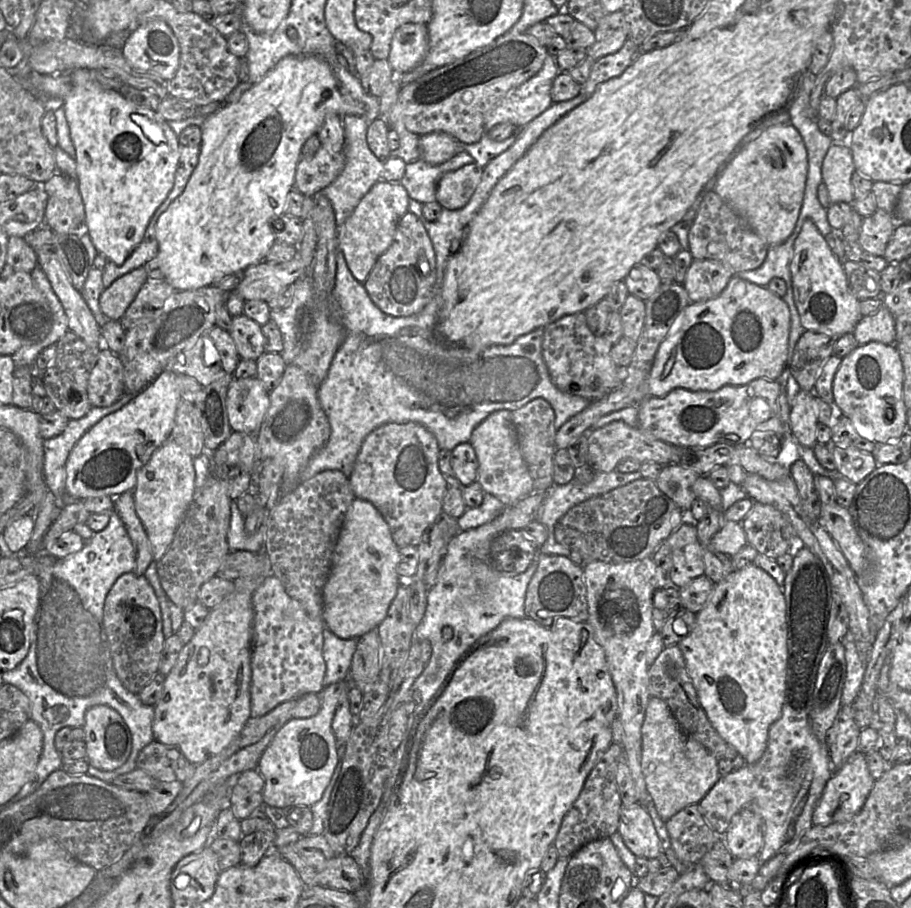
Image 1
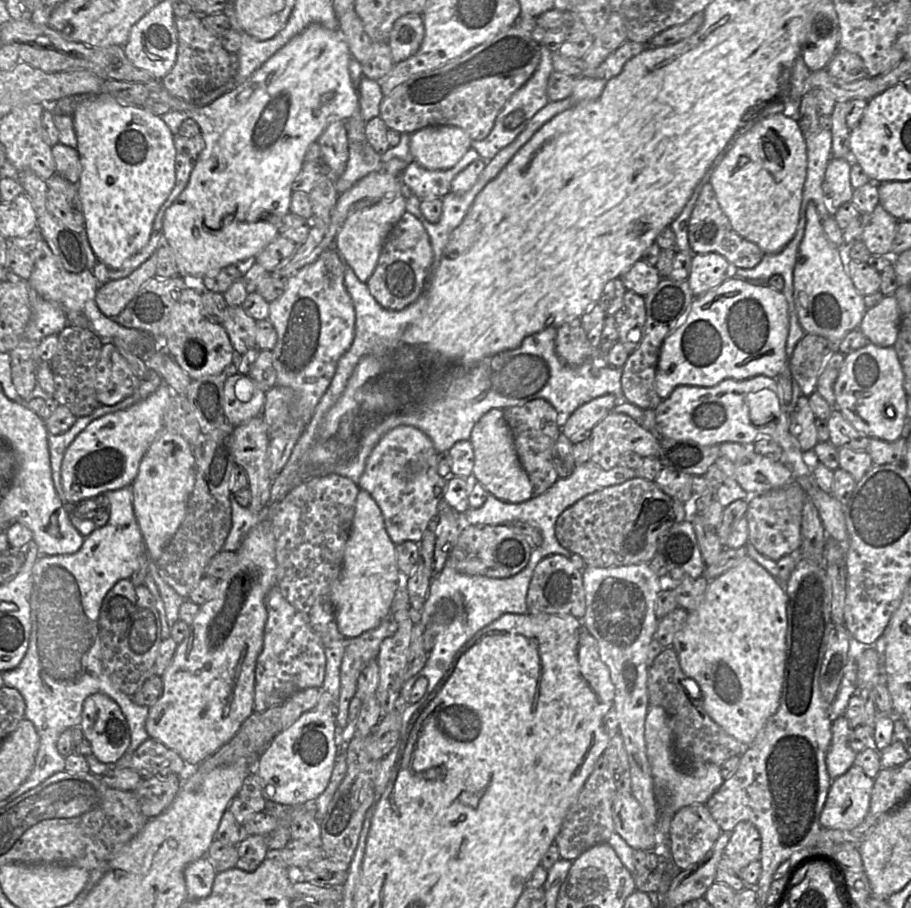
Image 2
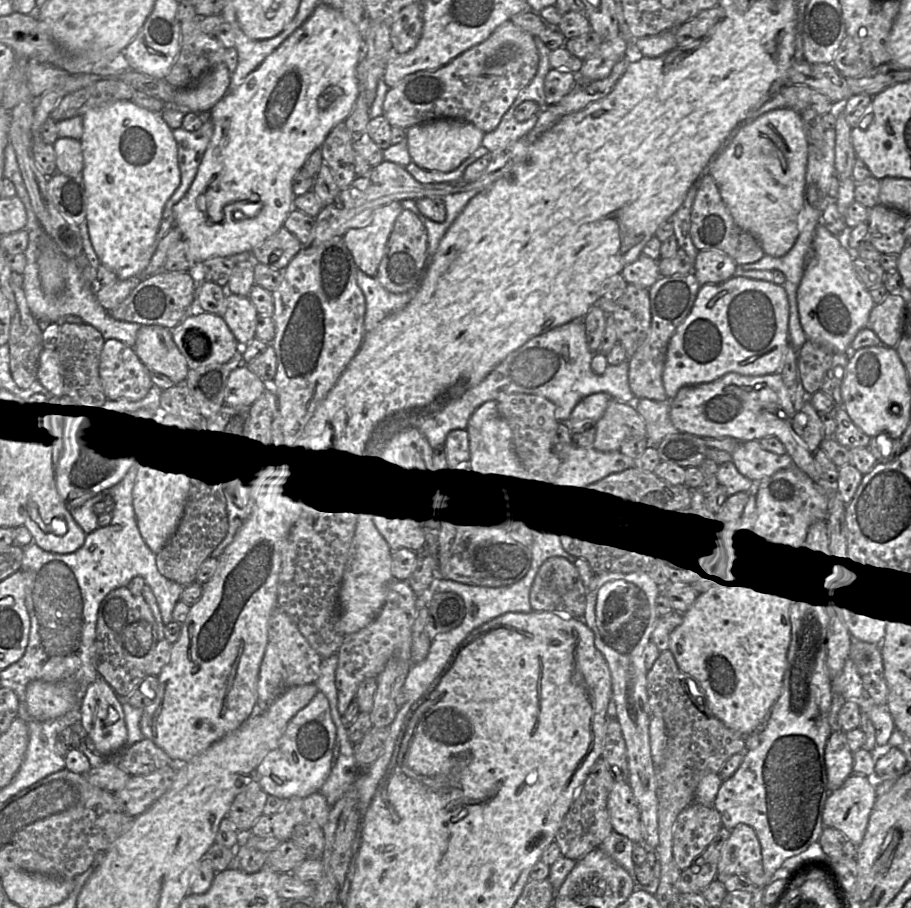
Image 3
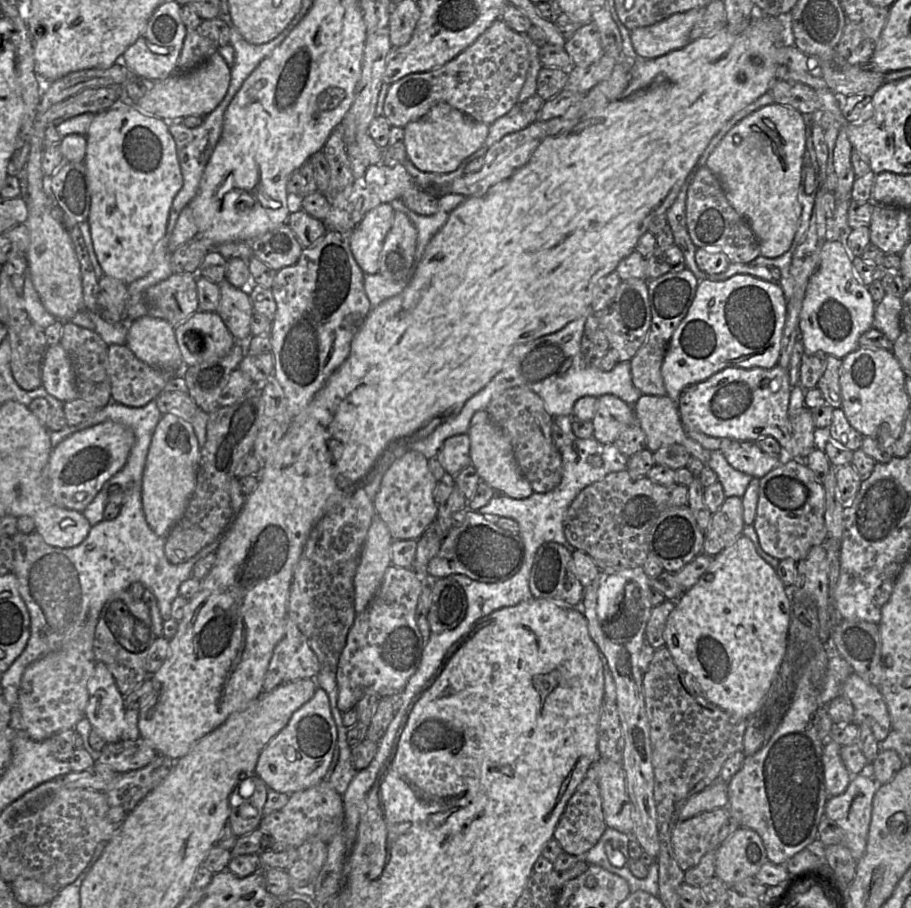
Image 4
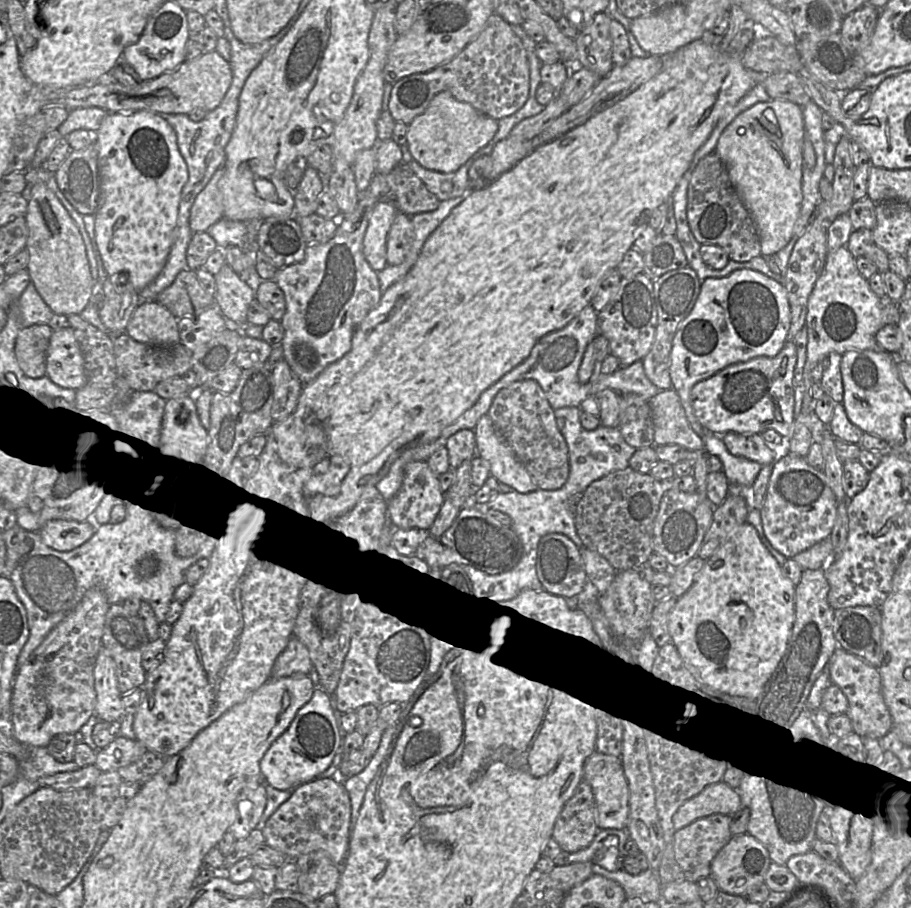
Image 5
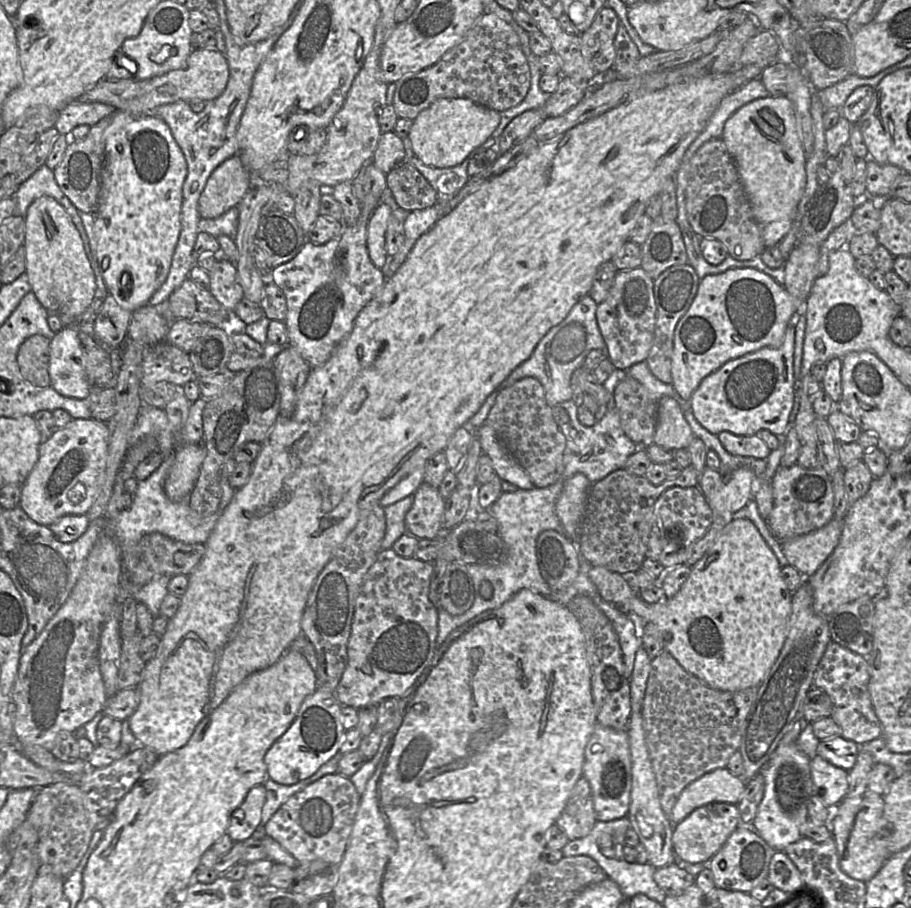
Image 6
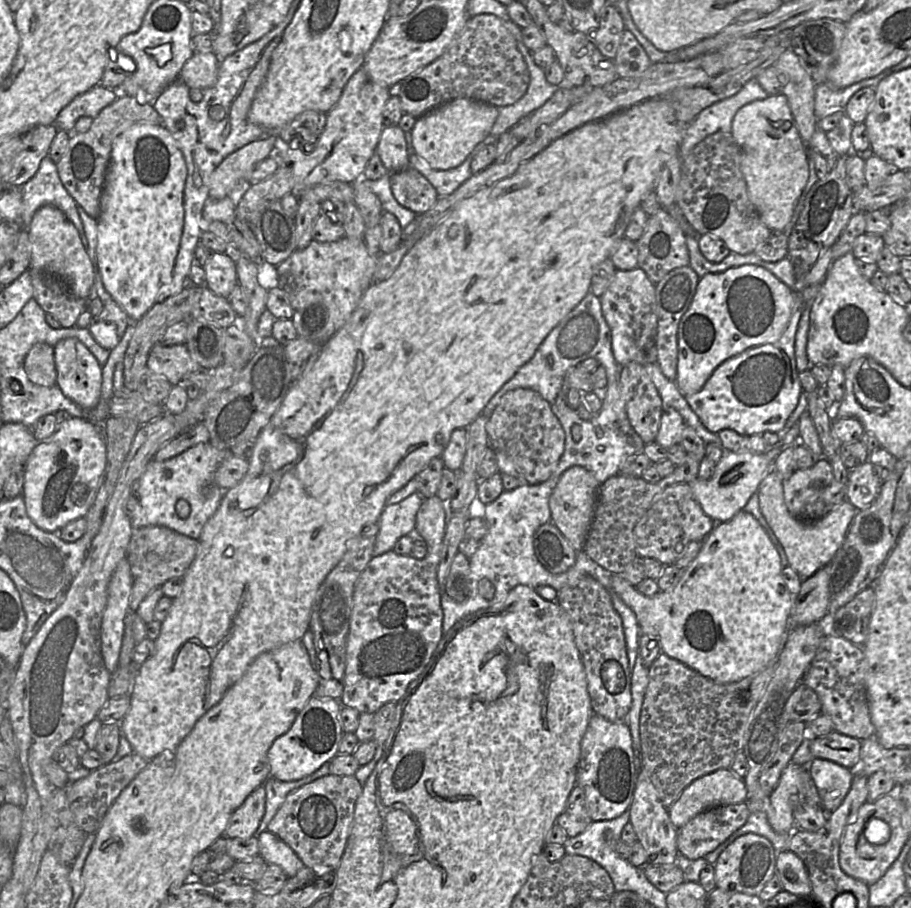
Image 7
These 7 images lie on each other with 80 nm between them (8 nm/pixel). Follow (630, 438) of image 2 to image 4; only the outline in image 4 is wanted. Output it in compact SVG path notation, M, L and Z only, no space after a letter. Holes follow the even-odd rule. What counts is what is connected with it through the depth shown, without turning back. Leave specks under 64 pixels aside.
M612 394L598 397L597 411L592 419L593 436L602 444L615 443L619 434L636 419L631 405Z

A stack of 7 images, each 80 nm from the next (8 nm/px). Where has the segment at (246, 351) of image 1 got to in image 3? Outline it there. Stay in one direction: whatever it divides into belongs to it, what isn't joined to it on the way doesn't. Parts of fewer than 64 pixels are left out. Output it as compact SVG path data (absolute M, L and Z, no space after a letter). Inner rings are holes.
M226 293L226 309L222 318L241 348L255 338L257 315L248 296Z

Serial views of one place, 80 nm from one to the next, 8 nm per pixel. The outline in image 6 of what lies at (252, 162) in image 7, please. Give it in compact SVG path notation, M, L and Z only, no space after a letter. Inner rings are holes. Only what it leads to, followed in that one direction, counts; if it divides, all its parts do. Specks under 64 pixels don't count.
M238 154L220 164L210 175L199 198L201 219L214 219L237 207L251 187L251 174Z

